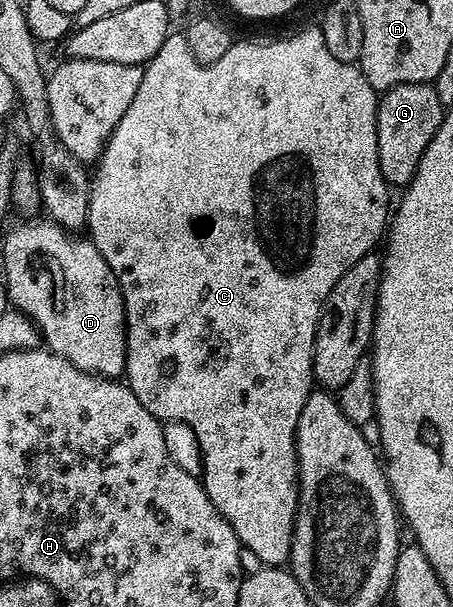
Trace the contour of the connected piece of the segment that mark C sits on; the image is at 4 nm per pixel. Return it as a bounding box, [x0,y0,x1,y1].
[87,29,391,565]

